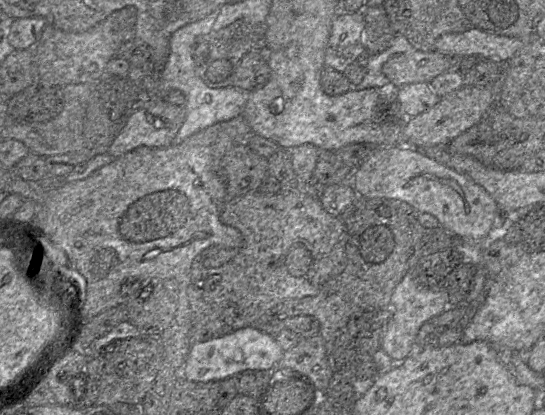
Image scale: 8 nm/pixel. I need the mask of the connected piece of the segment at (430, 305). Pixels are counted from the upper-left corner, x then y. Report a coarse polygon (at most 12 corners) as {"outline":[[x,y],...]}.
{"outline":[[411,270],[394,289],[380,349],[403,361],[420,328],[448,309],[446,290]]}

